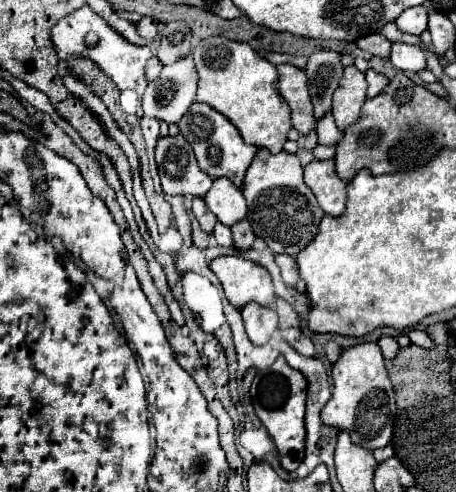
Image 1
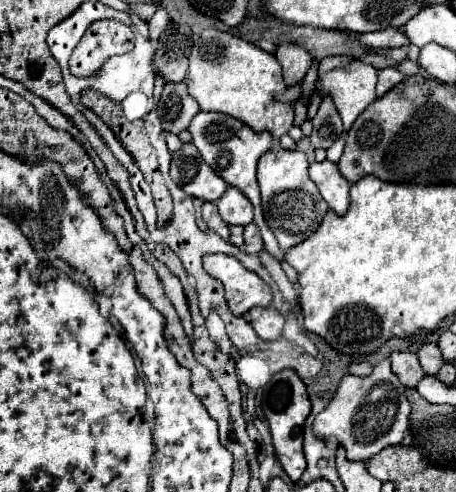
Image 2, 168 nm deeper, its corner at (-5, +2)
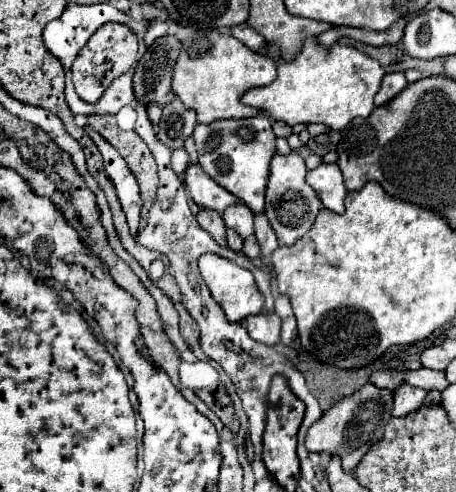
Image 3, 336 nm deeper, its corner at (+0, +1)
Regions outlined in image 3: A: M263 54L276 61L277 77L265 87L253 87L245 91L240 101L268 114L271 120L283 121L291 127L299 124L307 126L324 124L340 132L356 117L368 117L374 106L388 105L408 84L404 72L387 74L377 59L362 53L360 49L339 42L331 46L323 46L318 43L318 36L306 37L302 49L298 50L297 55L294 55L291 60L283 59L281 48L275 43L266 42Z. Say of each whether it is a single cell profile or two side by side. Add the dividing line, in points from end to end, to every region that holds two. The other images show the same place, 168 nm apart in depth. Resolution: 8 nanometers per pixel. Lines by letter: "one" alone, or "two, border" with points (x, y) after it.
A: two, border (388, 74), (382, 79), (379, 89), (373, 97), (374, 105)

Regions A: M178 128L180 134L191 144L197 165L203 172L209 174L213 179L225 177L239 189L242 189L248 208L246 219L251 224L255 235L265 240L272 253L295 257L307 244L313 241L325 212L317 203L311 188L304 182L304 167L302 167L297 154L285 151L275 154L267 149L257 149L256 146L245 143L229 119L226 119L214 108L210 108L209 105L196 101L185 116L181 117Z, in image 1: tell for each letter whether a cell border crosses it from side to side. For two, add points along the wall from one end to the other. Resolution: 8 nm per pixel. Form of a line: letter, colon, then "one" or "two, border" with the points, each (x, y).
A: two, border (258, 149), (245, 172), (242, 188)

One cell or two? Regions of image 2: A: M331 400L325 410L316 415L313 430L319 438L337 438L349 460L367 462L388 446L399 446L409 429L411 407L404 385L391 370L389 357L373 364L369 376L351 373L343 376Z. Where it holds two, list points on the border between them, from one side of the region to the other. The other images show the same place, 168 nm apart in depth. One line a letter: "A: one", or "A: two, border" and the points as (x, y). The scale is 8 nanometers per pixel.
A: one

